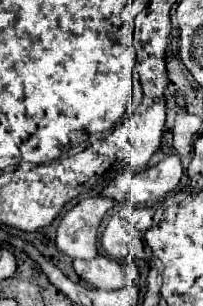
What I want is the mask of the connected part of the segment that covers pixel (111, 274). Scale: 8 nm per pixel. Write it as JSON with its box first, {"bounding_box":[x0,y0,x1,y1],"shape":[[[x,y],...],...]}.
{"bounding_box":[72,256,126,290],"shape":[[[96,256],[92,260],[74,260],[72,266],[74,272],[92,288],[116,290],[126,284],[124,268],[106,256]]]}

